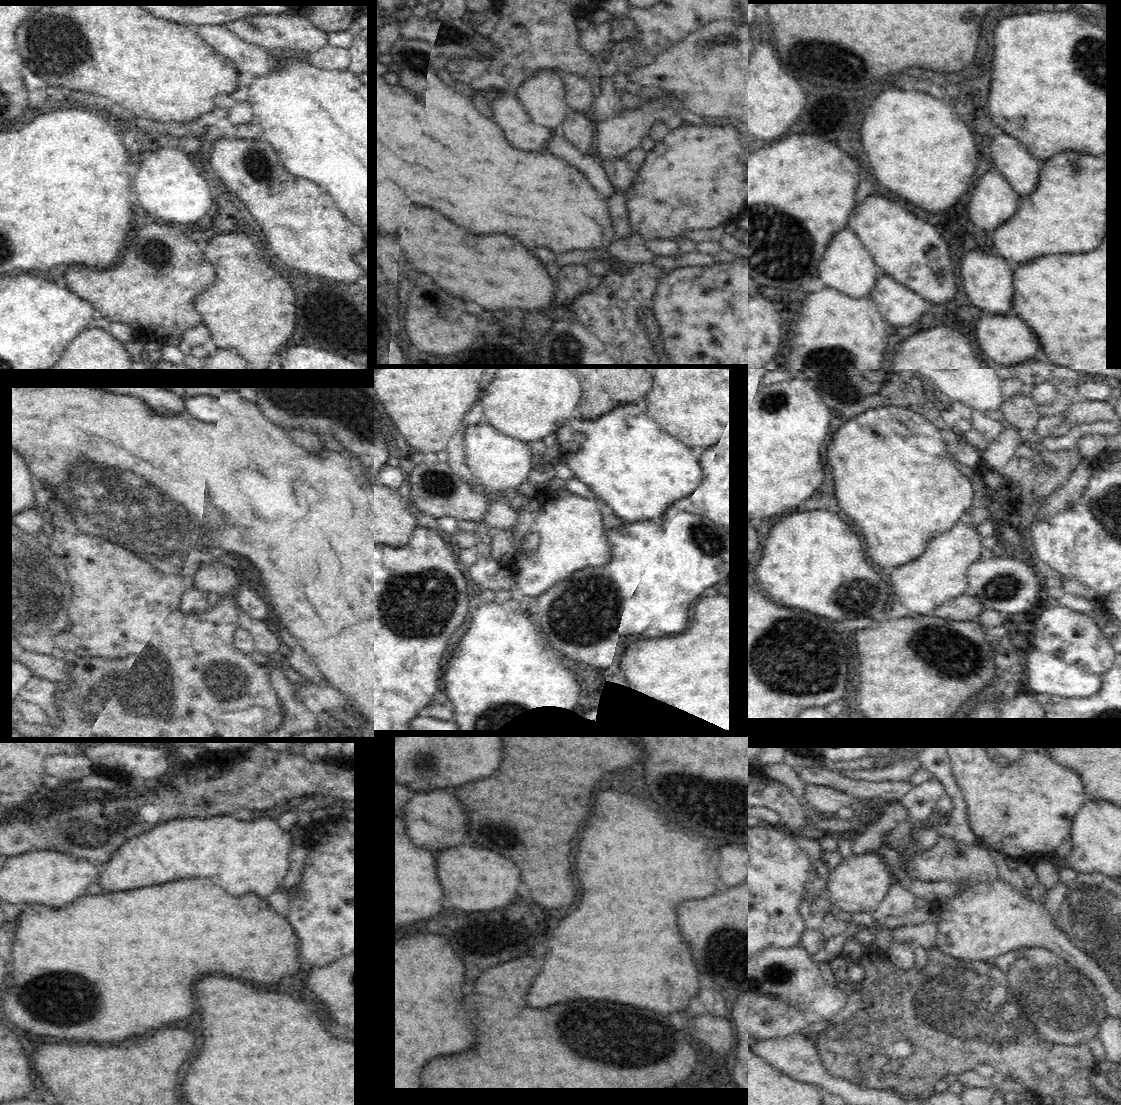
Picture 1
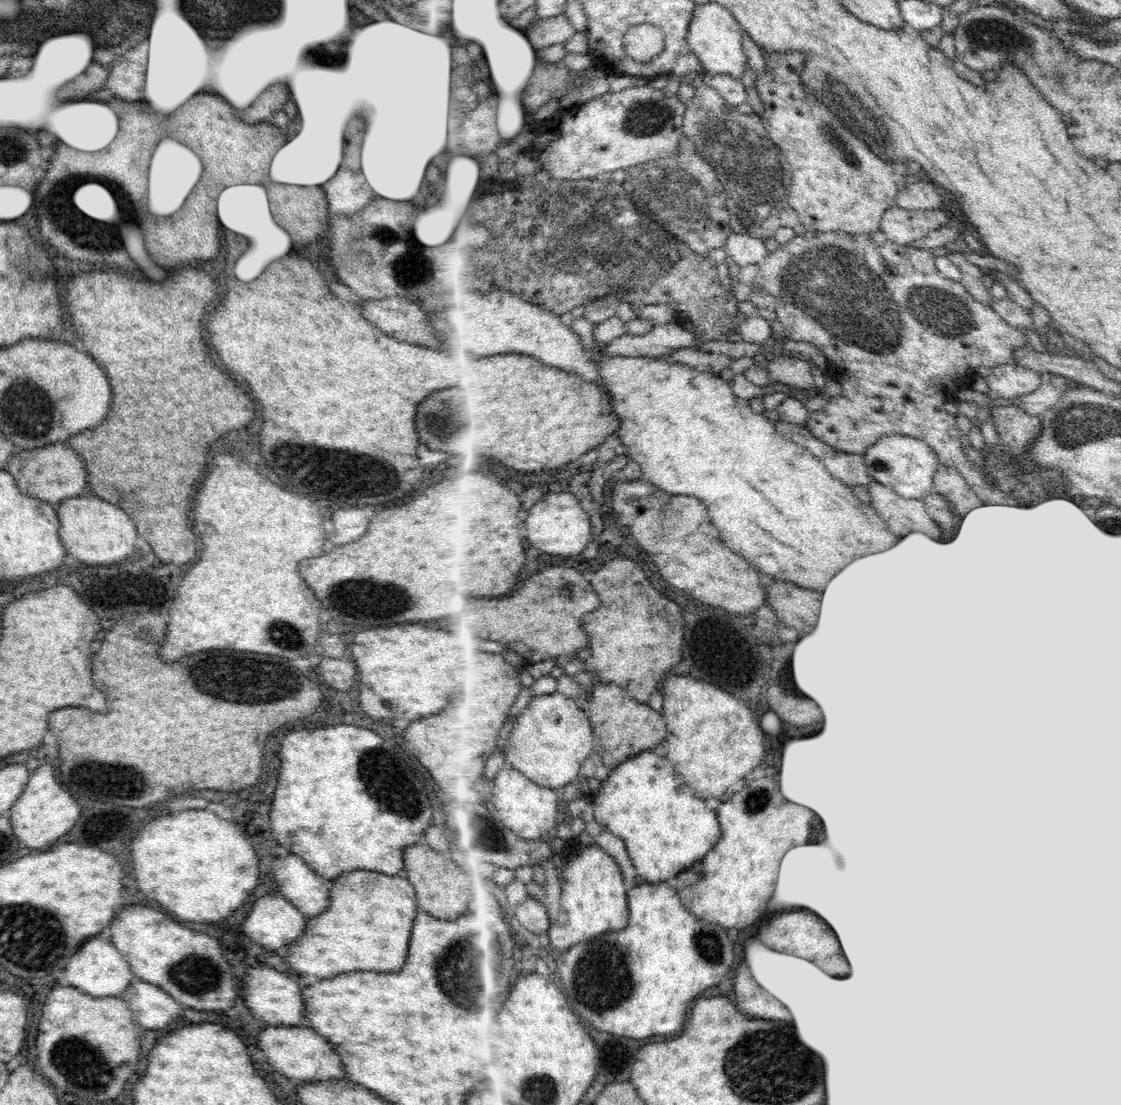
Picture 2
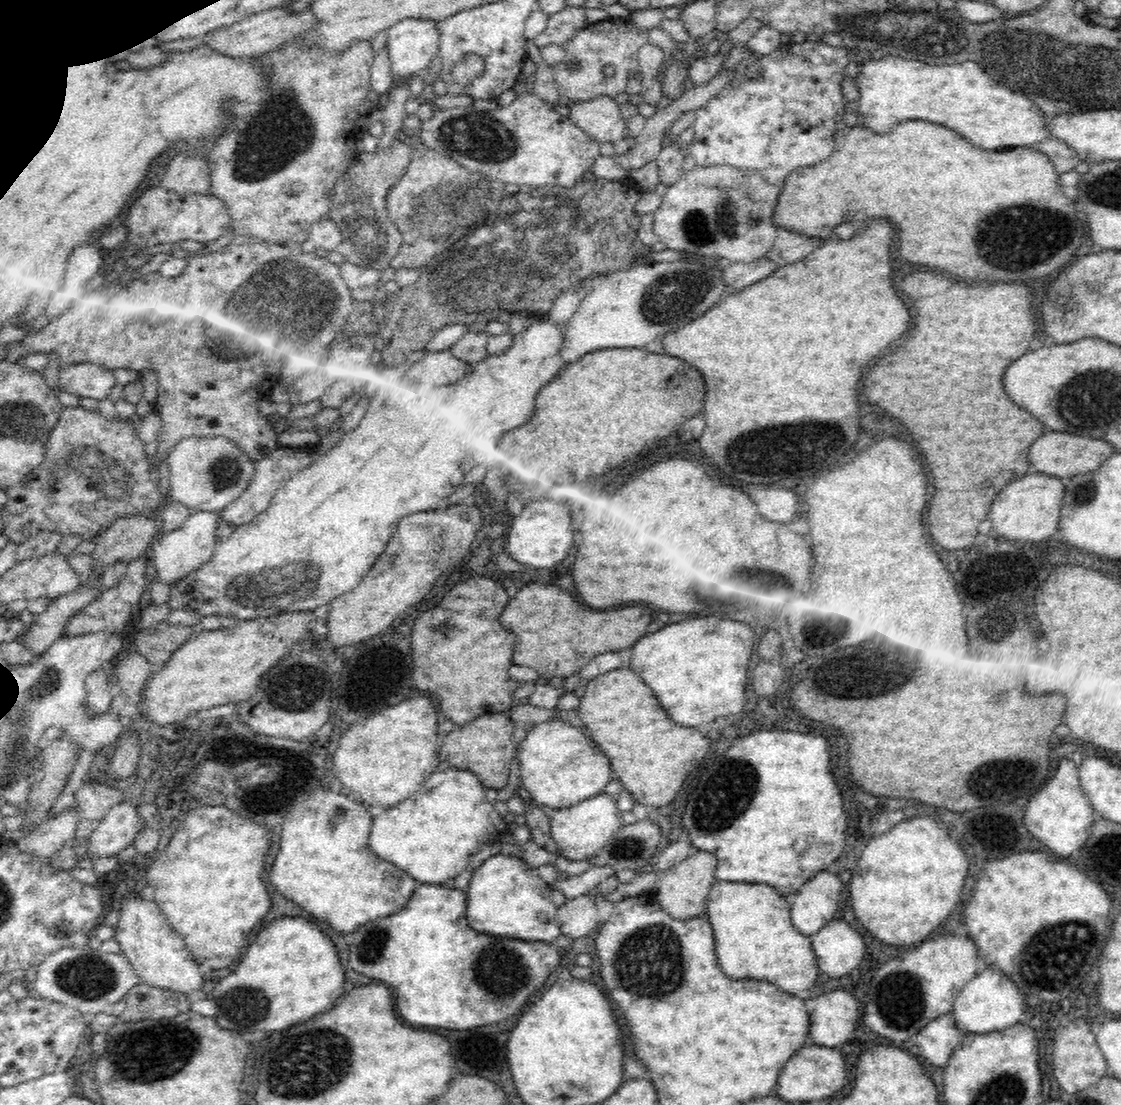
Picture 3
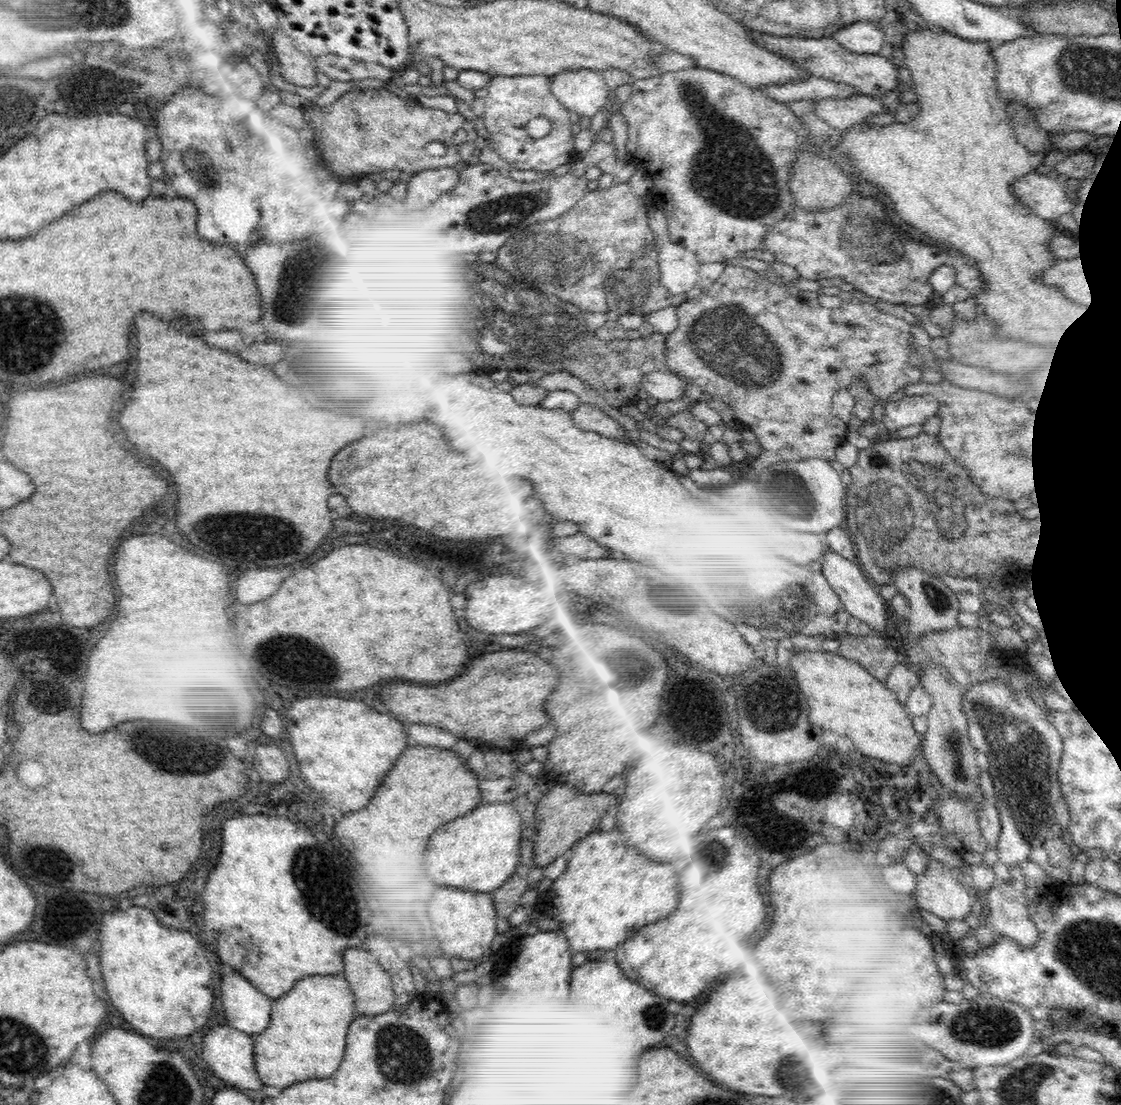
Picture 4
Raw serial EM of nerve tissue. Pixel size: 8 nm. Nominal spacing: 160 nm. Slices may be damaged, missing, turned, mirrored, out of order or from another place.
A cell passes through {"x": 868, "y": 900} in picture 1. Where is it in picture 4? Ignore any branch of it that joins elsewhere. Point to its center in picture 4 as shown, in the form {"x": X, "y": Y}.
{"x": 427, "y": 186}

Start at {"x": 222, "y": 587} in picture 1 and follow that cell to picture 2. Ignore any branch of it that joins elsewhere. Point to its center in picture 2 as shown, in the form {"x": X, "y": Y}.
{"x": 925, "y": 197}

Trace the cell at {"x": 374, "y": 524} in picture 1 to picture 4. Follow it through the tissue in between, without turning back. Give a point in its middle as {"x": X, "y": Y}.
{"x": 372, "y": 987}

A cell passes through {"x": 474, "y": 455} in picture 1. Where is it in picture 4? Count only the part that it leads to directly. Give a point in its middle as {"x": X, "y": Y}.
{"x": 467, "y": 924}

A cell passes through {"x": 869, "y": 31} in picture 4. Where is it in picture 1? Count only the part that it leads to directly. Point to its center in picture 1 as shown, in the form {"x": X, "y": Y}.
{"x": 209, "y": 409}

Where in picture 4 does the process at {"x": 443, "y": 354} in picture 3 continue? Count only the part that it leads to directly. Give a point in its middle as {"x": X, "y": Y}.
{"x": 588, "y": 417}

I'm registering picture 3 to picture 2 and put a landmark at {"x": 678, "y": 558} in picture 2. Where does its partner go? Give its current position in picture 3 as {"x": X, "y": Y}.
{"x": 425, "y": 578}

